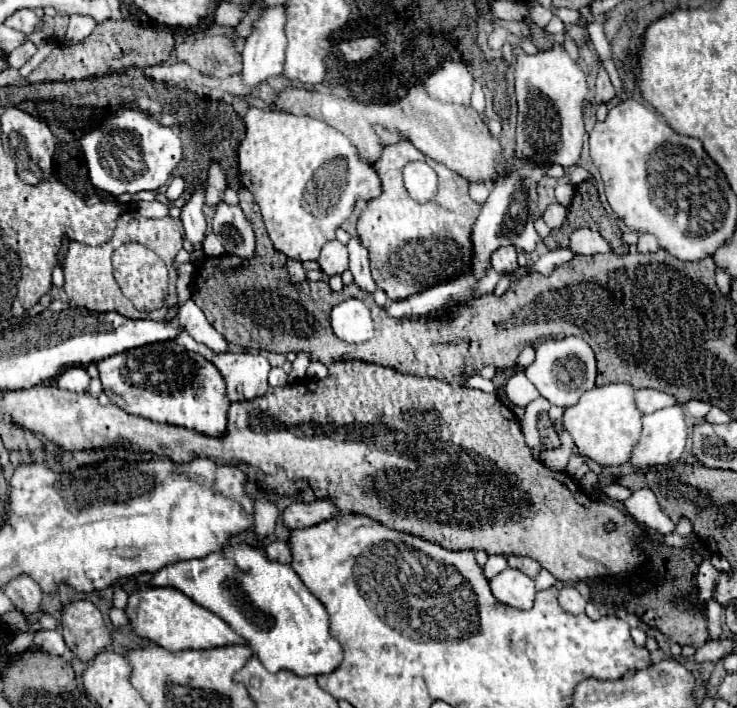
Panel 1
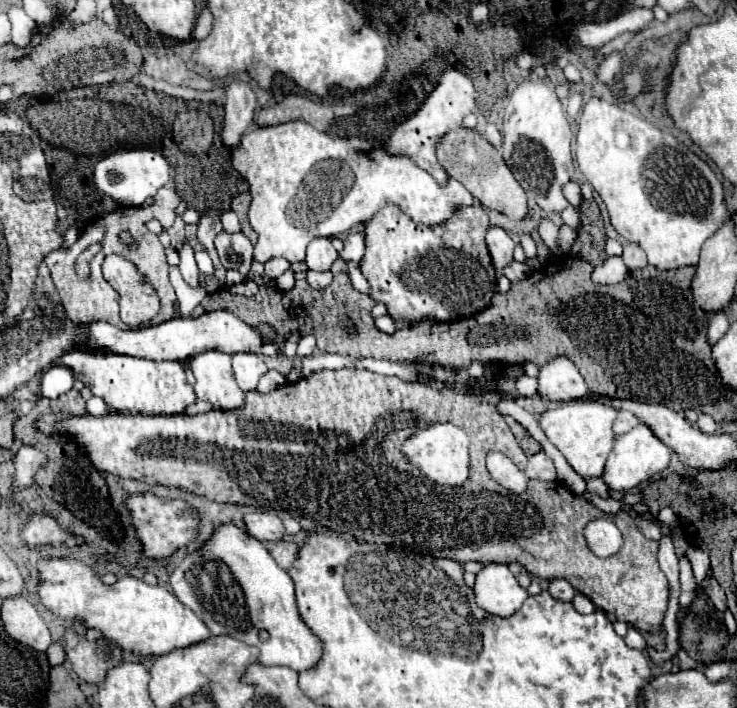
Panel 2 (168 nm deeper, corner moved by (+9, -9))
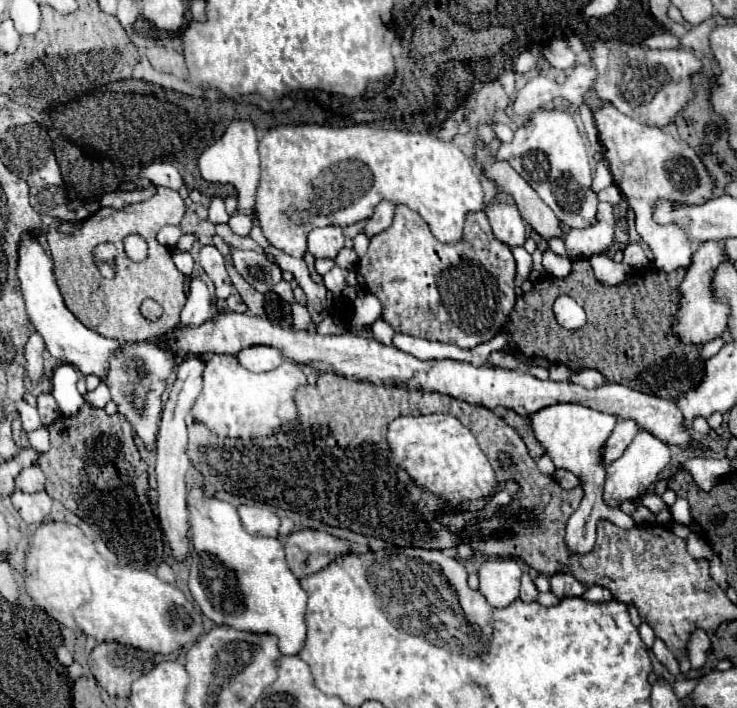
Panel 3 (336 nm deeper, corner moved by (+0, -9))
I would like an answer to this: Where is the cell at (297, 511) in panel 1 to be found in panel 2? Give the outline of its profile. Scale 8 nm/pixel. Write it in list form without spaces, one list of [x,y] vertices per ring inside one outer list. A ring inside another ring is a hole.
[[[252,511],[244,515],[246,531],[260,541],[278,541],[284,535],[284,525],[274,511]]]

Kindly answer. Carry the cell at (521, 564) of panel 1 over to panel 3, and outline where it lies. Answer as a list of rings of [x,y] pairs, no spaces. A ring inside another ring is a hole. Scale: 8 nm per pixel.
[[[523,573],[523,577],[521,577],[521,599],[523,601],[535,601],[537,599],[537,587],[535,587],[535,583],[533,583],[533,579],[529,577],[529,573]]]

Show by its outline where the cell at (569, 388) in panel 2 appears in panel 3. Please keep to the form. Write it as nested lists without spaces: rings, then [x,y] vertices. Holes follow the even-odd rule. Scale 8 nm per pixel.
[[[581,369],[577,373],[571,373],[571,381],[583,387],[599,387],[605,383],[605,377],[595,369]]]

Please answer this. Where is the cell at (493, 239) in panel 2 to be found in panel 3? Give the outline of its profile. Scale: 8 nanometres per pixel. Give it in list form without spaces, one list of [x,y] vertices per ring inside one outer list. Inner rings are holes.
[[[497,193],[495,205],[485,207],[485,213],[489,217],[489,223],[493,227],[495,237],[513,247],[521,247],[525,243],[525,221],[521,219],[513,199],[505,193]]]

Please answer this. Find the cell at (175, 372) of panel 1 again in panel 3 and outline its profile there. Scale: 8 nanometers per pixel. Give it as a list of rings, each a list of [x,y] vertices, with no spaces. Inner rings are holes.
[[[23,235],[23,241],[21,241],[21,247],[19,247],[17,277],[19,277],[19,283],[21,283],[19,289],[21,289],[25,305],[27,305],[29,321],[35,327],[35,331],[43,337],[47,351],[55,359],[77,367],[83,375],[97,375],[101,381],[105,381],[113,353],[123,349],[125,345],[115,341],[115,339],[107,339],[107,337],[91,331],[67,309],[63,295],[57,287],[57,281],[55,281],[51,257],[47,257],[45,251],[41,249],[41,245],[35,239],[31,239],[29,235]]]

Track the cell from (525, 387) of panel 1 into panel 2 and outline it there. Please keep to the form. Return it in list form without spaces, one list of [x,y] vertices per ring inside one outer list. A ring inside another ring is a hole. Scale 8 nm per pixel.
[[[590,479],[590,481],[588,481],[588,491],[590,491],[590,493],[596,493],[596,495],[600,495],[600,497],[604,497],[604,499],[610,497],[610,491],[608,491],[604,479]]]

